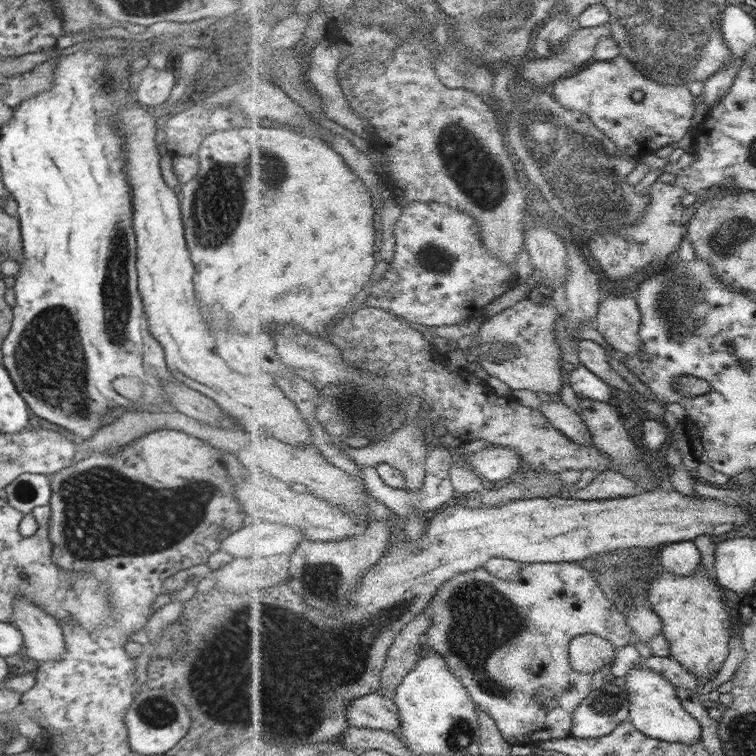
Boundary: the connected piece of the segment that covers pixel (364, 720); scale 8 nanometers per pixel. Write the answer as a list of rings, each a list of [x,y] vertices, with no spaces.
[[[378,692],[355,700],[349,708],[349,719],[352,725],[359,726],[360,728],[384,729],[400,734],[403,729],[401,713],[395,699]]]

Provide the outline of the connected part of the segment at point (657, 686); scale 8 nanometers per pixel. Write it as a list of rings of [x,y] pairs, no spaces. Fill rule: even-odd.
[[[640,658],[630,670],[627,685],[631,696],[631,718],[642,732],[668,742],[687,742],[696,744],[701,740],[701,724],[694,718],[693,712],[686,708],[679,696],[677,686],[663,674],[650,670]]]

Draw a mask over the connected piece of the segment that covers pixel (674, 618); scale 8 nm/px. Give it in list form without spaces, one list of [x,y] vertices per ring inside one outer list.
[[[699,564],[694,576],[679,576],[660,566],[648,592],[650,605],[663,618],[663,633],[671,644],[672,657],[694,673],[697,688],[718,676],[728,656],[728,640],[732,636],[727,604],[724,604],[718,586],[710,580],[704,567]]]

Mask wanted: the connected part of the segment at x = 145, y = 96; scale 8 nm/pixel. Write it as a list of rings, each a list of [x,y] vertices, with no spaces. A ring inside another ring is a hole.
[[[147,66],[138,75],[136,82],[137,103],[147,109],[153,109],[169,100],[171,90],[178,82],[172,69],[167,67],[156,70]]]

